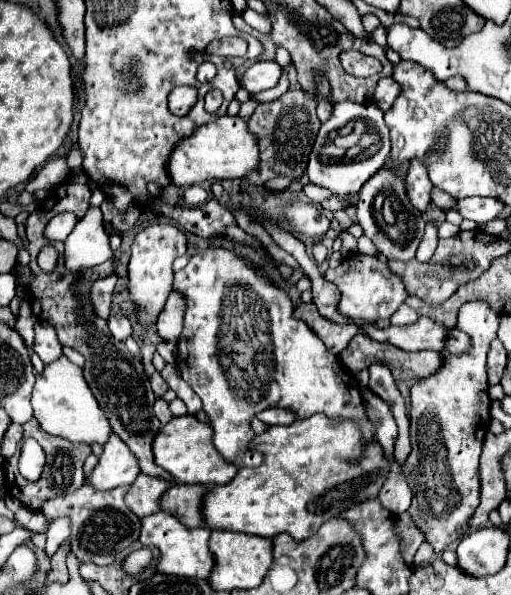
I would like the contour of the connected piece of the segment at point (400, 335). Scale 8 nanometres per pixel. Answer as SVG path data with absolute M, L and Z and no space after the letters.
M420 317L412 325L388 325L384 329L378 329L374 323L360 323L358 325L370 339L374 341L388 341L404 351L442 351L444 341L448 335L448 327L442 323L436 323L428 317Z

